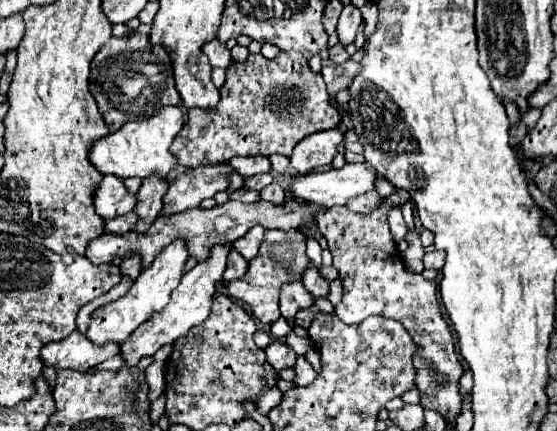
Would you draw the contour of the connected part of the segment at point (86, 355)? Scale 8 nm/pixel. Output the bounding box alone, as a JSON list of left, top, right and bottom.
[42,332,118,370]

